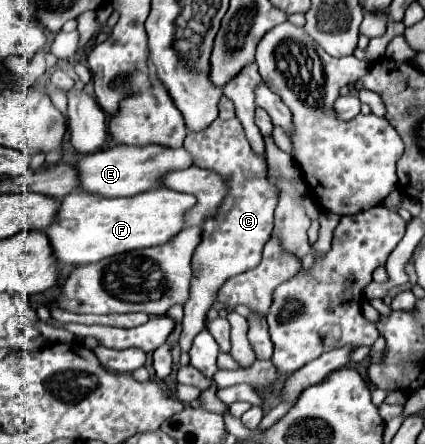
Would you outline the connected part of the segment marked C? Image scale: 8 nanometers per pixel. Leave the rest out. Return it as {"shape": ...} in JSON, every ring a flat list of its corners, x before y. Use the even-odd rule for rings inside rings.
{"shape":[[216,119,208,129,198,133,188,133,184,147,194,157,194,163,202,169,212,169,220,173,228,185,230,193,224,199,218,215,208,219,202,229,202,241,194,253,196,277,190,285,190,299,184,305,180,349,188,351,194,337,204,329,204,319,222,283,238,273,244,273,260,263,262,247,274,229,274,209,278,203,278,189,266,179,266,163,262,157,254,155,250,143,242,131,238,119]]}

